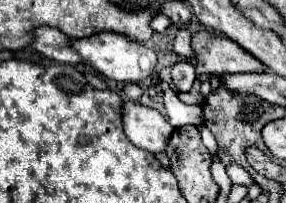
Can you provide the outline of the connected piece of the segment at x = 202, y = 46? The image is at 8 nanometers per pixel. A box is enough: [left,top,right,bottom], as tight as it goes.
[191,32,265,76]

